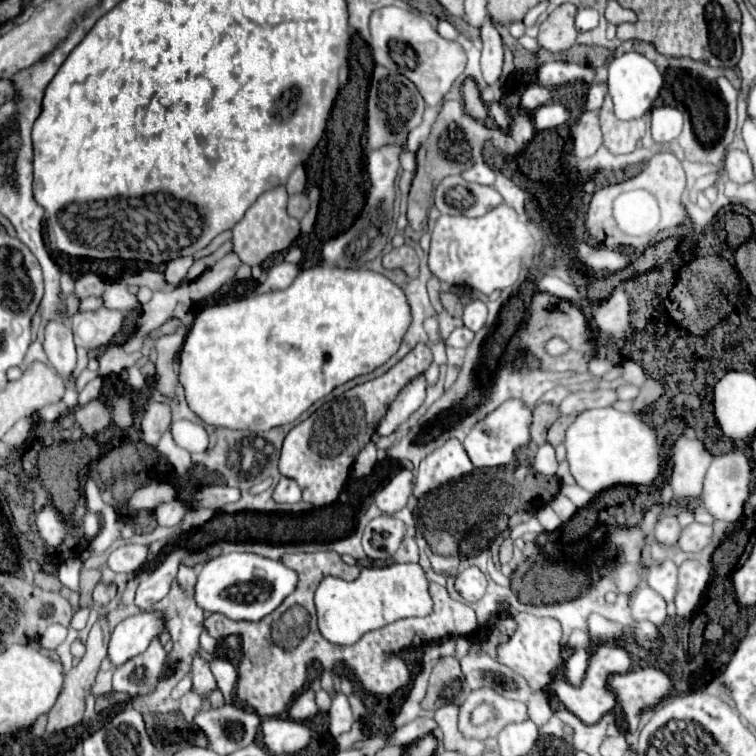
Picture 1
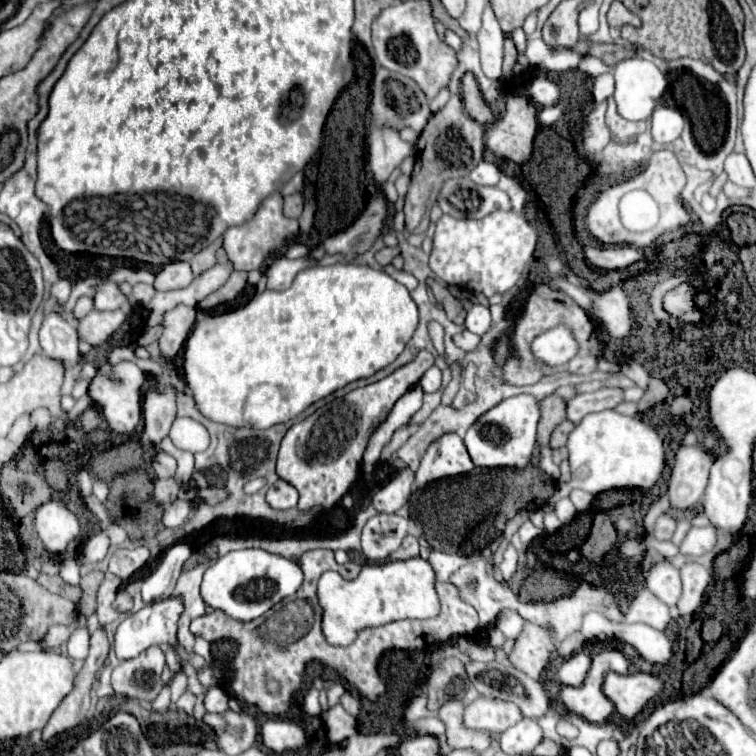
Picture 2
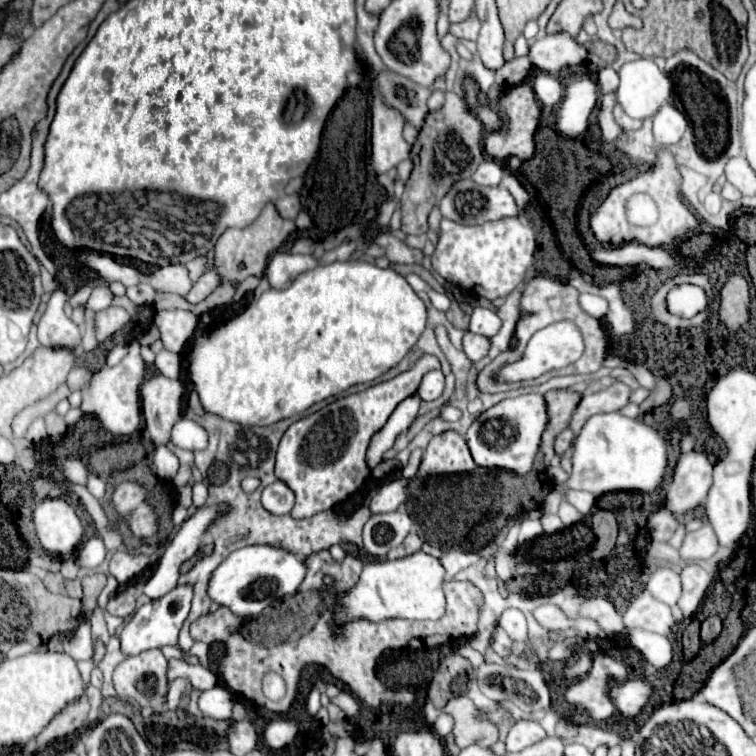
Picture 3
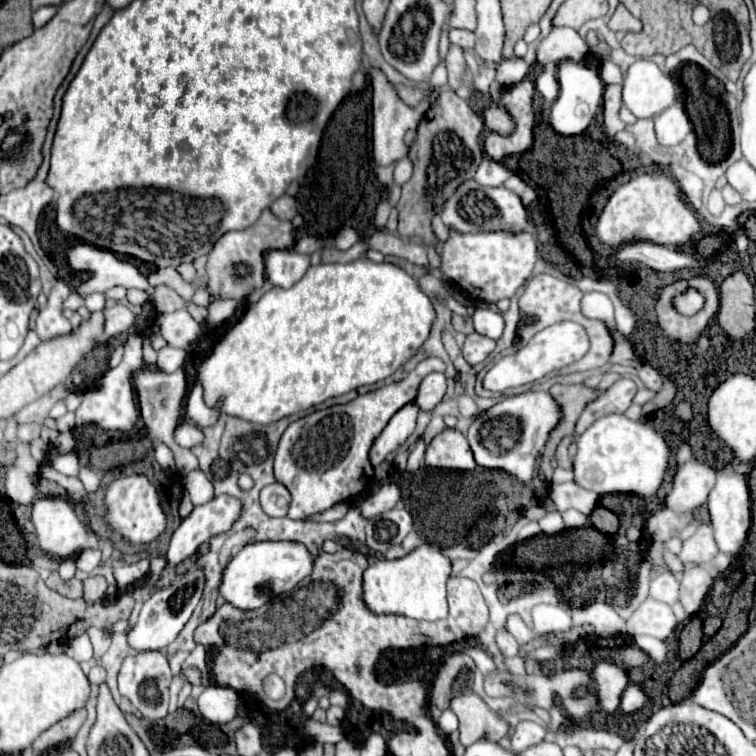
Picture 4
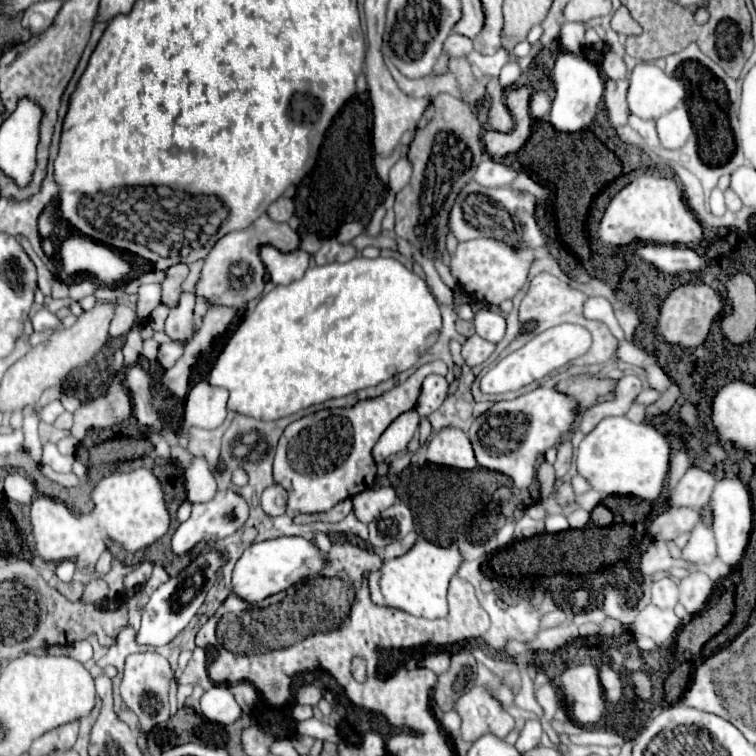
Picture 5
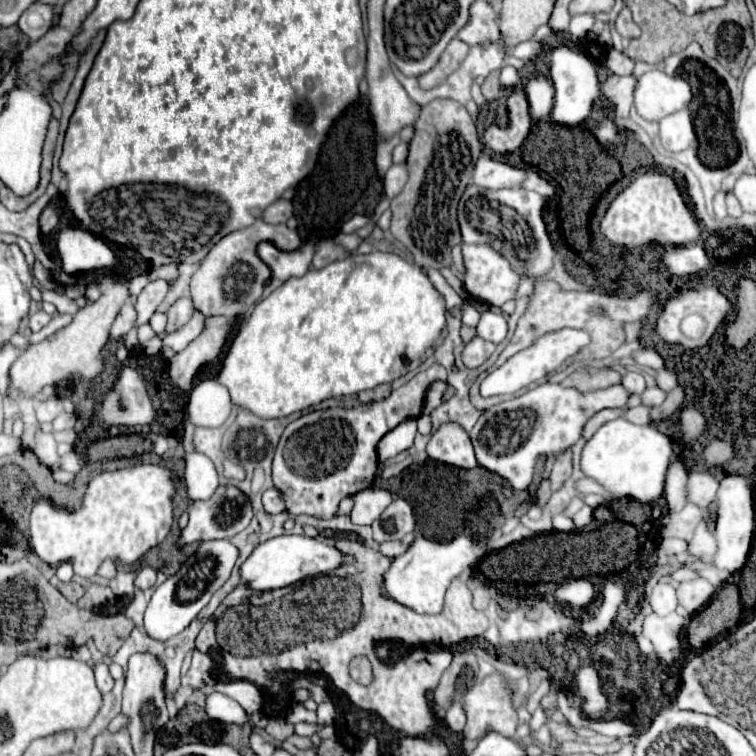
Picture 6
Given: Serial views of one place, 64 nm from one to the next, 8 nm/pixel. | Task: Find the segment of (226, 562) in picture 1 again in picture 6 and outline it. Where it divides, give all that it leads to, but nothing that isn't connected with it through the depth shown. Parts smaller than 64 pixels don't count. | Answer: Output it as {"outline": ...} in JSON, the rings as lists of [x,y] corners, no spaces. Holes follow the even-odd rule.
{"outline":[[[284,534],[284,536],[276,536],[272,540],[262,542],[260,546],[256,546],[252,550],[252,554],[248,556],[248,560],[240,566],[240,578],[246,588],[254,590],[256,594],[262,594],[268,590],[290,586],[290,582],[294,584],[294,582],[304,580],[308,576],[326,574],[344,562],[348,562],[348,556],[344,556],[340,550],[336,550],[328,542],[314,540],[308,536]]]}

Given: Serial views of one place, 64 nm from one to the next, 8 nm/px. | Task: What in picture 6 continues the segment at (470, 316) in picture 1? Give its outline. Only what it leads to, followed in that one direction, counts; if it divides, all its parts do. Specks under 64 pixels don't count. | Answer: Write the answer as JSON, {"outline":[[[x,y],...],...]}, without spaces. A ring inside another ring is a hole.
{"outline":[[[488,310],[488,312],[480,314],[480,322],[478,322],[476,330],[478,330],[480,338],[494,342],[494,344],[500,344],[506,338],[508,324],[506,324],[506,318],[502,314]]]}

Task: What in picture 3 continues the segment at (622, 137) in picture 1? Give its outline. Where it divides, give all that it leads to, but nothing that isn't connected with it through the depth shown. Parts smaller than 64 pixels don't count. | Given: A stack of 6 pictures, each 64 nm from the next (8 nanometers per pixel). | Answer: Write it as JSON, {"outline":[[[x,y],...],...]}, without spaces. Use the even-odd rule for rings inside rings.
{"outline":[[[616,104],[614,106],[614,120],[618,122],[618,126],[626,132],[626,130],[636,130],[636,128],[640,128],[642,126],[642,122],[640,120],[632,120],[632,118],[628,118],[628,116],[624,116],[624,112],[620,112],[620,106]]]}

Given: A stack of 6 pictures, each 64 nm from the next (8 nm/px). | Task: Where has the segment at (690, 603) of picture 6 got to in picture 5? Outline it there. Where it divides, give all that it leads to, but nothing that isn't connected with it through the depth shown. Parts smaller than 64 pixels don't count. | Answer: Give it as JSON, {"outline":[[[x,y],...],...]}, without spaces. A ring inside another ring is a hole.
{"outline":[[[690,572],[680,580],[680,602],[690,614],[698,614],[714,590],[714,582],[704,572]]]}

